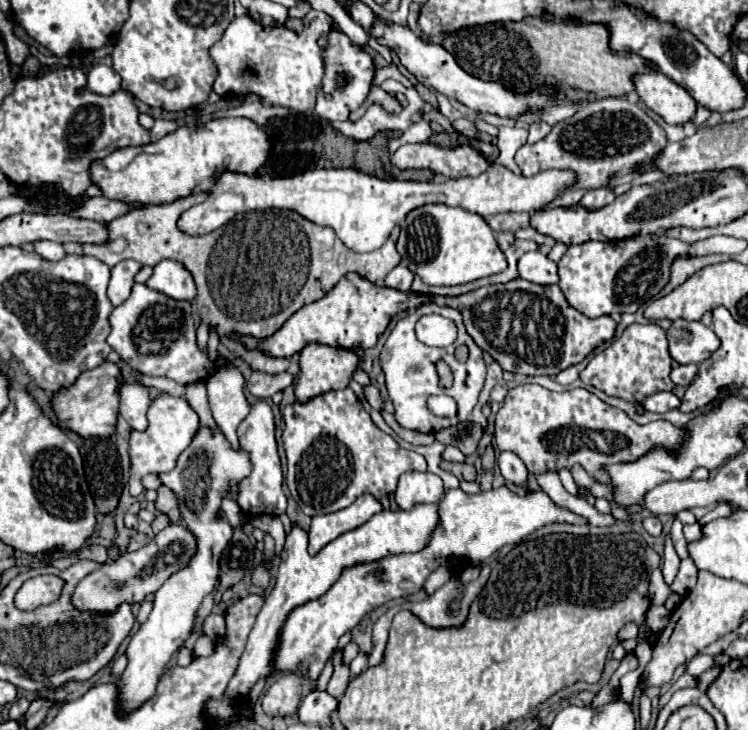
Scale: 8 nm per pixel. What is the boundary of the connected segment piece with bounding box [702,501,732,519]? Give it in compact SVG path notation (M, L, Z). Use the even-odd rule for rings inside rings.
M720 501L718 505L716 505L716 509L712 509L706 517L702 517L702 519L716 519L716 517L730 517L732 515L732 507L730 507L730 503L728 501Z

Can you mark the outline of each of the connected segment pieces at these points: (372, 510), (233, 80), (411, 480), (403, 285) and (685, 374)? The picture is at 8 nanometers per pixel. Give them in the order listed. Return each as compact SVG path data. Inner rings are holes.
M364 493L346 509L312 517L308 553L318 553L324 545L334 541L342 533L348 533L348 531L364 525L372 515L376 515L380 511L382 511L382 503L374 495Z
M310 11L304 19L304 31L294 33L282 25L264 27L250 15L238 17L230 23L224 37L210 49L218 67L214 91L228 93L258 93L268 105L282 105L296 111L308 111L316 105L316 89L324 75L324 63L316 37L332 25L332 19L322 11Z
M410 471L400 477L398 489L396 489L396 503L402 509L410 509L418 503L432 503L440 501L444 493L442 479L430 471Z
M400 263L398 267L394 267L394 269L386 275L384 285L390 287L390 289L398 289L398 291L410 291L412 279L414 279L412 271L410 271L404 263Z
M676 365L672 369L672 381L676 385L688 387L692 383L692 379L696 377L696 373L698 373L698 365Z

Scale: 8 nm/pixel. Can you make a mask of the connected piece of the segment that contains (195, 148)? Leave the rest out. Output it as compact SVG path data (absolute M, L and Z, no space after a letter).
M212 119L196 127L182 125L176 131L168 133L156 143L148 143L142 147L124 147L116 149L116 153L110 153L108 157L92 163L92 181L102 189L102 195L116 201L132 201L140 205L162 205L172 203L176 199L188 197L192 193L210 191L222 173L244 173L254 175L258 167L264 165L268 157L268 135L262 127L258 127L250 119Z

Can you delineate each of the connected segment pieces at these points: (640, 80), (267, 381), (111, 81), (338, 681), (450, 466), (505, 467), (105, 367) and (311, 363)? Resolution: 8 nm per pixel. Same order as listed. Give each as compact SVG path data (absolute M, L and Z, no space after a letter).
M648 71L648 73L636 73L632 75L636 93L640 101L658 113L666 123L688 123L694 113L696 113L696 101L692 95L676 85L670 77L658 73L658 71Z
M252 373L246 381L246 389L258 399L270 399L276 391L282 391L288 385L292 385L292 381L294 381L294 377L288 373L280 373L280 375Z
M94 65L86 73L84 89L98 95L112 95L120 89L120 75L110 65Z
M338 651L336 657L334 657L334 675L332 675L326 691L328 691L332 697L340 699L340 697L344 695L346 687L348 687L348 677L350 677L350 671L348 671L348 667L342 663L342 651Z
M442 461L440 463L442 469L454 473L458 479L466 479L466 481L474 481L476 479L476 469L474 465L468 465L468 463L452 463L452 461Z
M502 451L500 457L498 457L498 467L500 467L500 473L506 481L518 485L518 487L524 487L526 485L526 479L528 479L528 469L524 469L524 463L520 461L520 457L512 451Z
M104 361L100 367L82 373L72 385L72 389L62 389L52 397L54 411L58 415L58 425L72 429L82 437L110 437L116 431L118 419L118 403L120 403L120 387L124 385L124 377L116 363Z
M308 343L302 351L300 351L300 373L296 377L294 383L294 395L298 403L306 403L312 397L318 397L326 391L334 391L334 389L346 389L350 375L354 373L354 369L358 367L358 355L350 349L336 349L330 345L322 345L322 343Z

